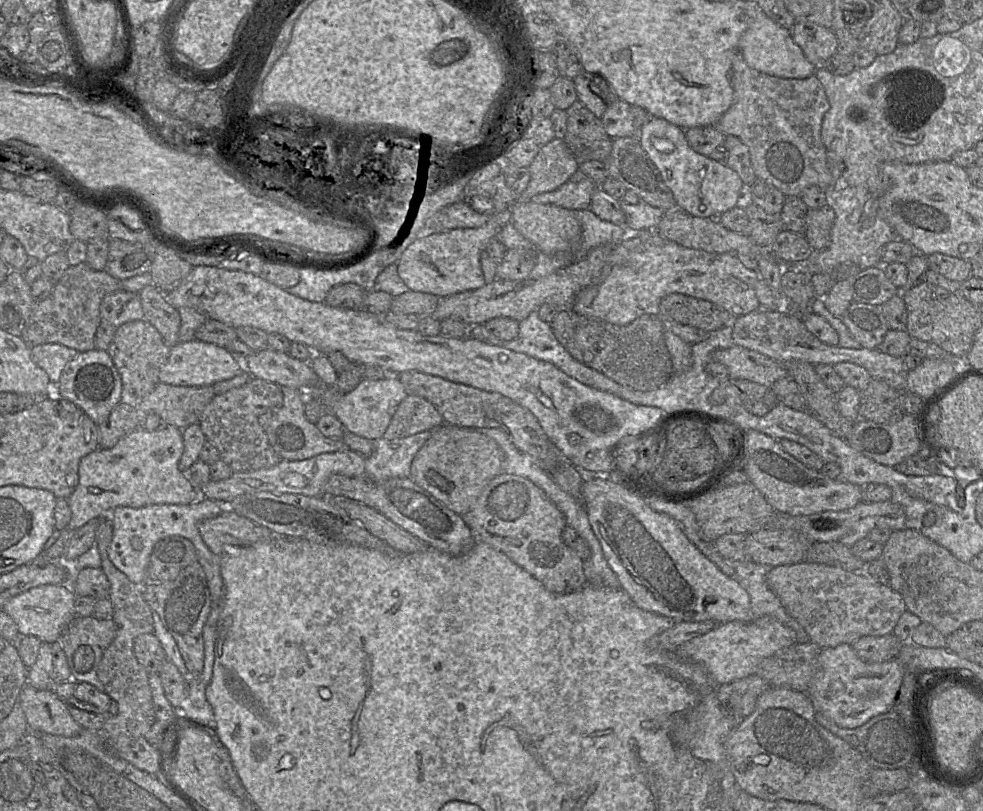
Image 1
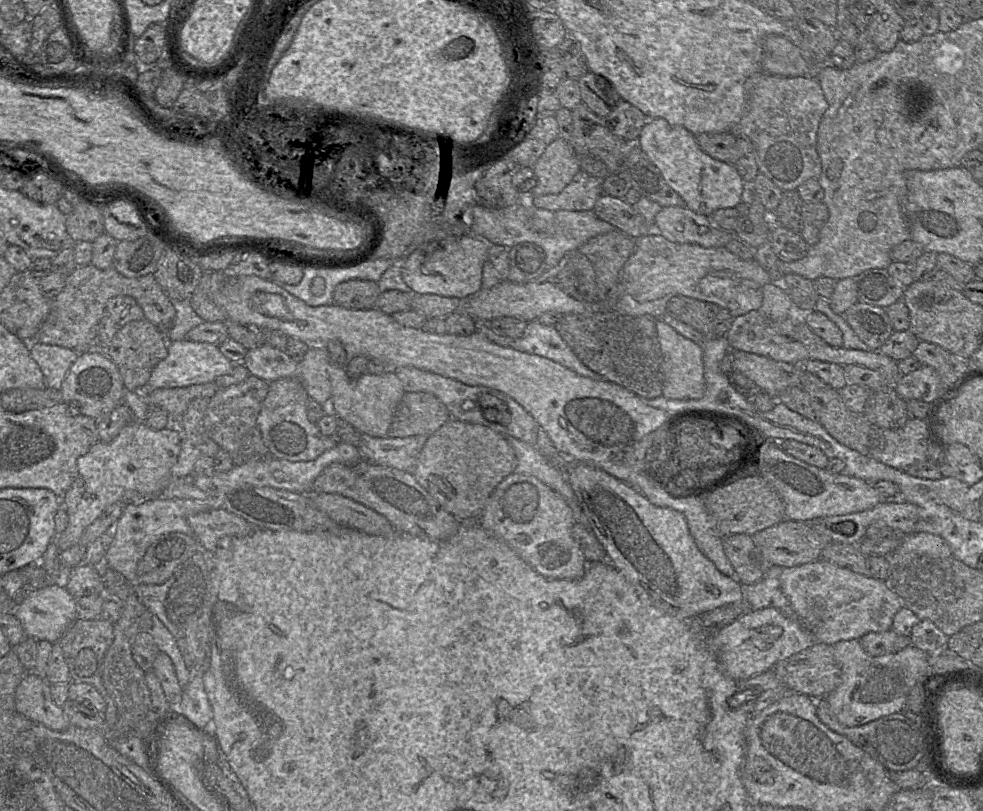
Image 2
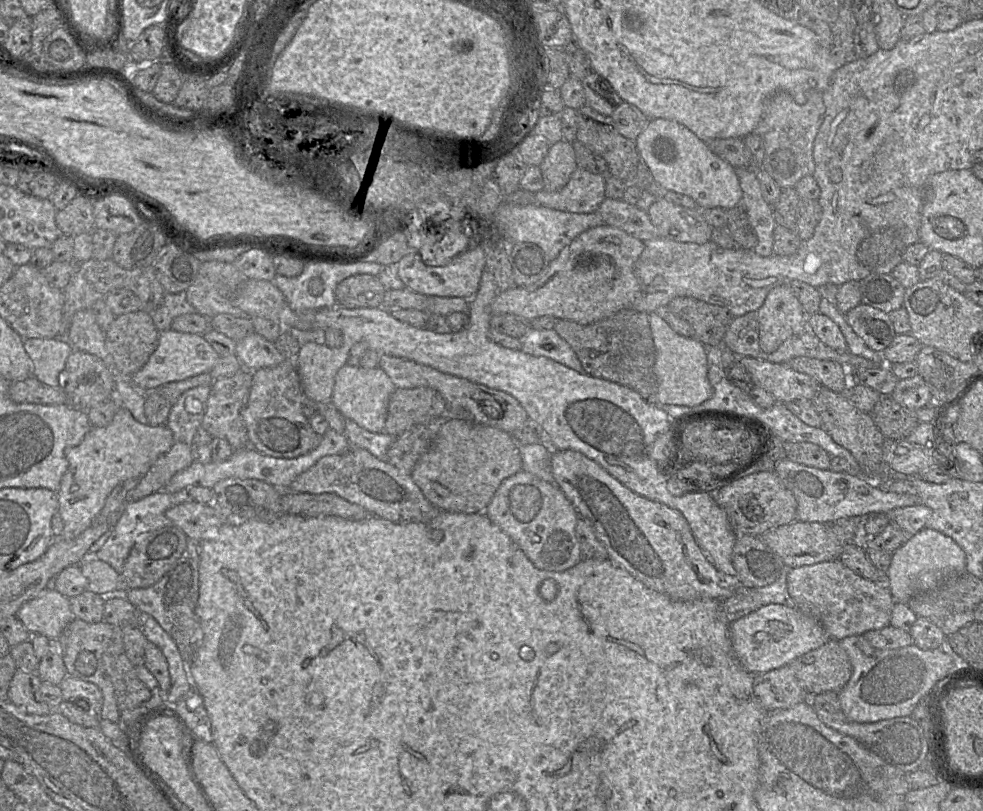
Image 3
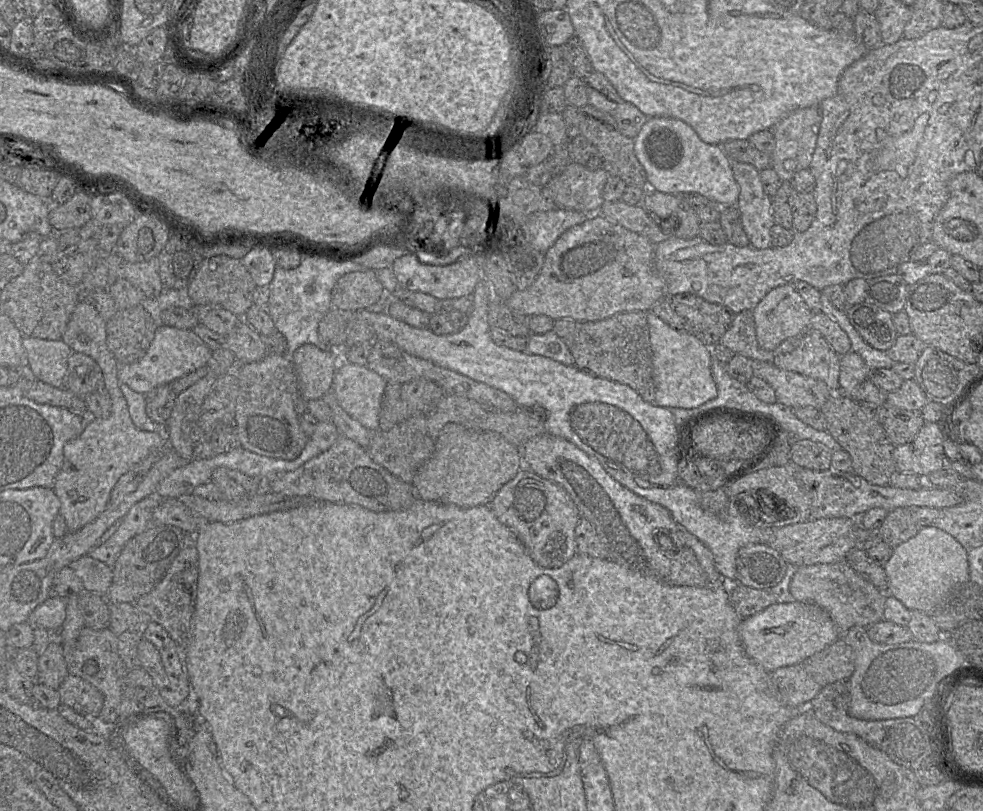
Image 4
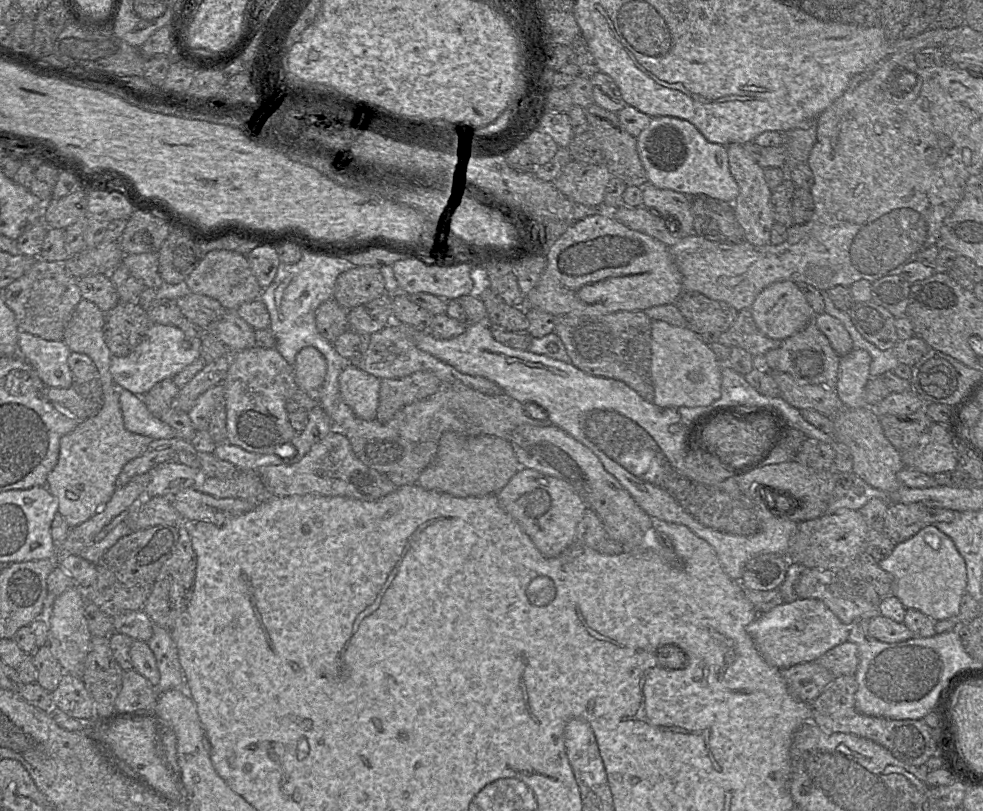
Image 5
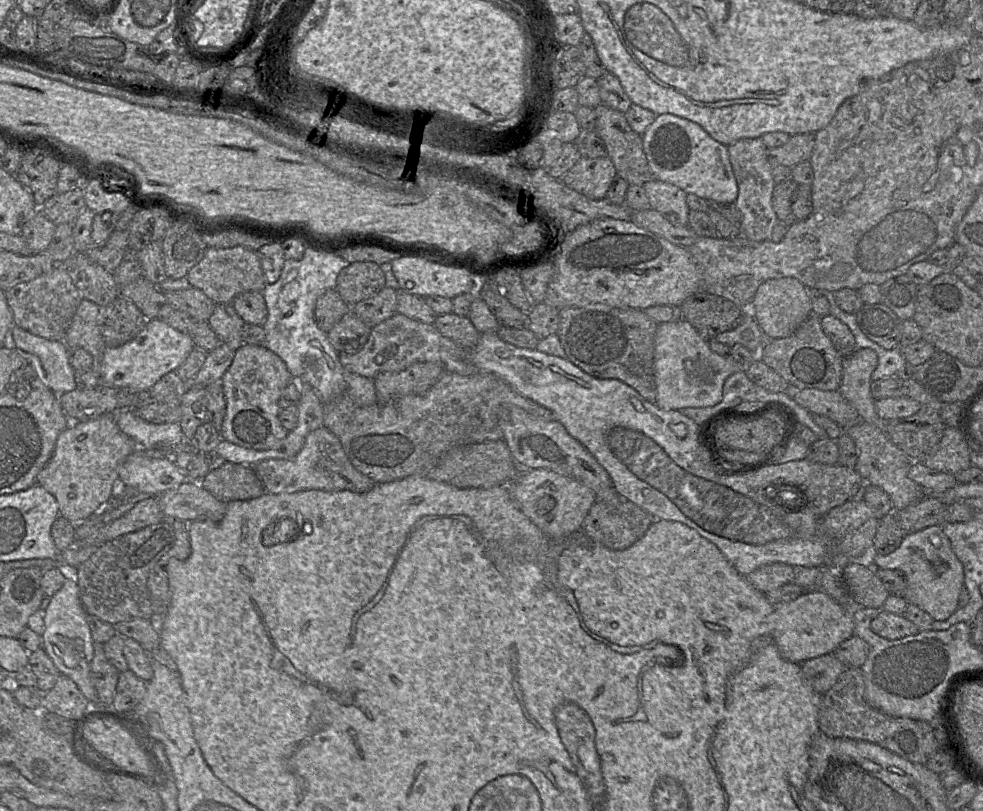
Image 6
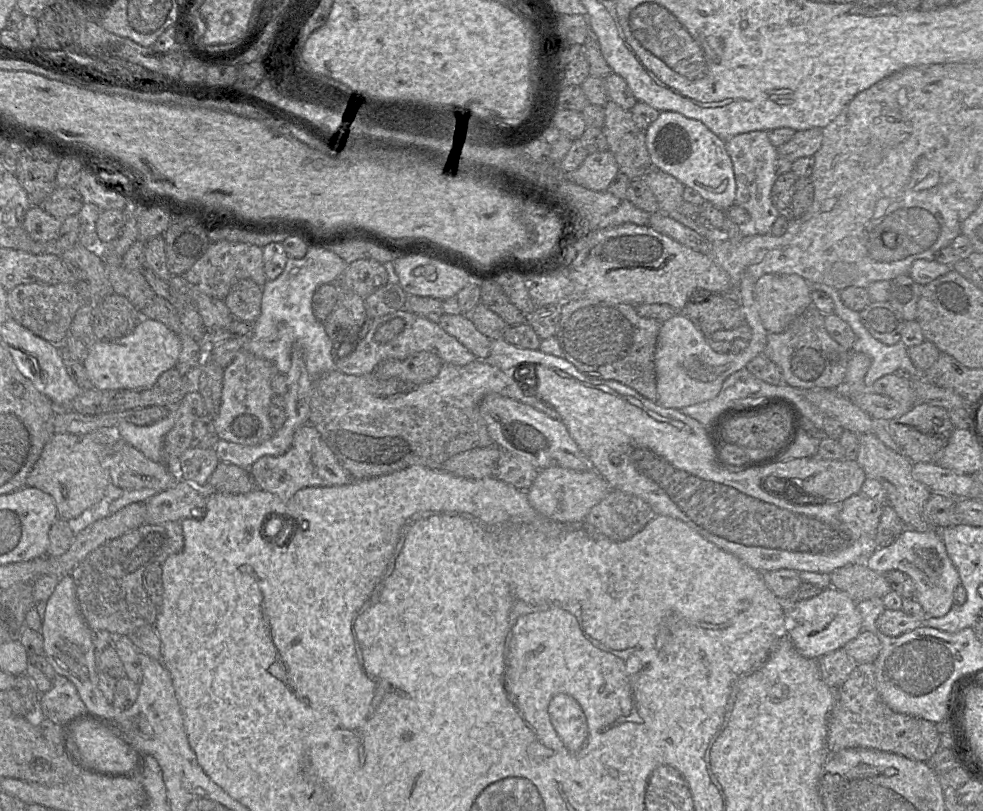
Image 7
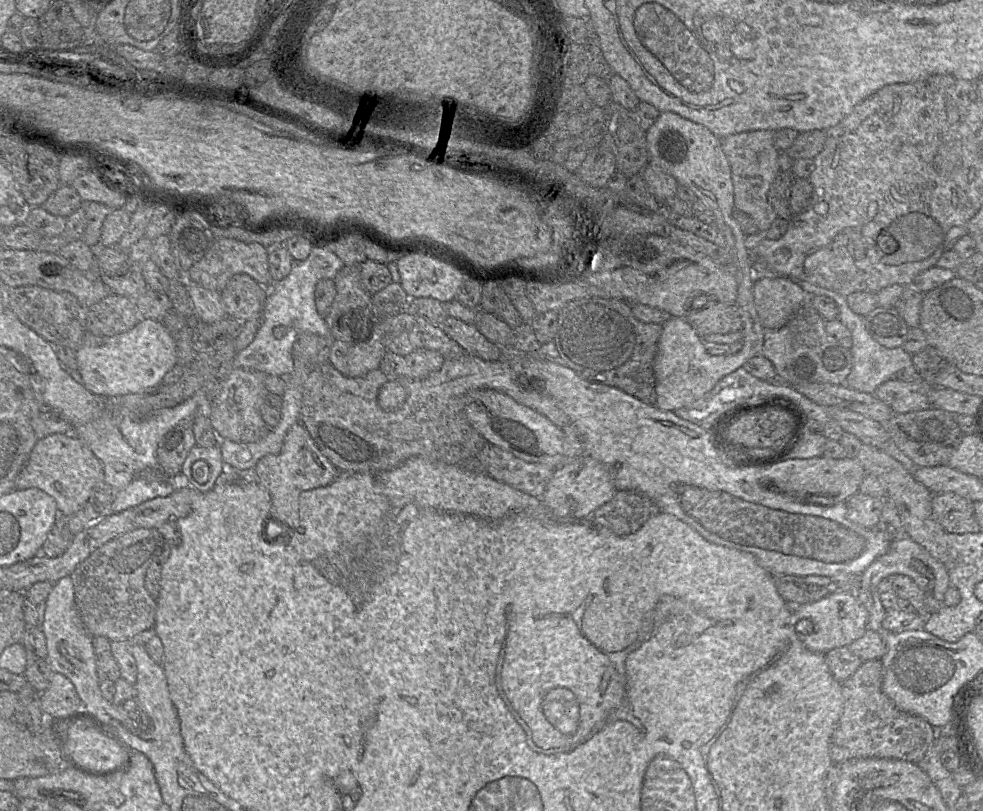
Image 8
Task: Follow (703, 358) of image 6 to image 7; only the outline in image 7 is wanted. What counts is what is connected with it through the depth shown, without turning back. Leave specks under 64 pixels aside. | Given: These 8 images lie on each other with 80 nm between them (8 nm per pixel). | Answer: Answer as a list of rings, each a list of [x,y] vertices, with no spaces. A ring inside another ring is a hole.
[[[743,277],[734,291],[746,316],[746,324],[752,330],[751,340],[739,354],[716,353],[706,338],[683,314],[678,313],[662,323],[654,355],[658,401],[664,408],[682,409],[715,398],[723,382],[733,373],[746,368],[755,357],[762,355],[767,343],[768,332],[764,328],[754,297],[756,280]]]

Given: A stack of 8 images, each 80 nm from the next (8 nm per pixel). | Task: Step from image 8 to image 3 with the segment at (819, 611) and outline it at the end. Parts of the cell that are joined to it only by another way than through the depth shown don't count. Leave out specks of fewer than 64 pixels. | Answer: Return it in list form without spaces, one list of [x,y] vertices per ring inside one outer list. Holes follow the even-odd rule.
[[[767,604],[729,624],[733,651],[743,666],[752,673],[760,674],[788,665],[797,657],[823,645],[829,636],[822,625],[812,616],[802,612],[797,607],[787,607],[783,604]]]

